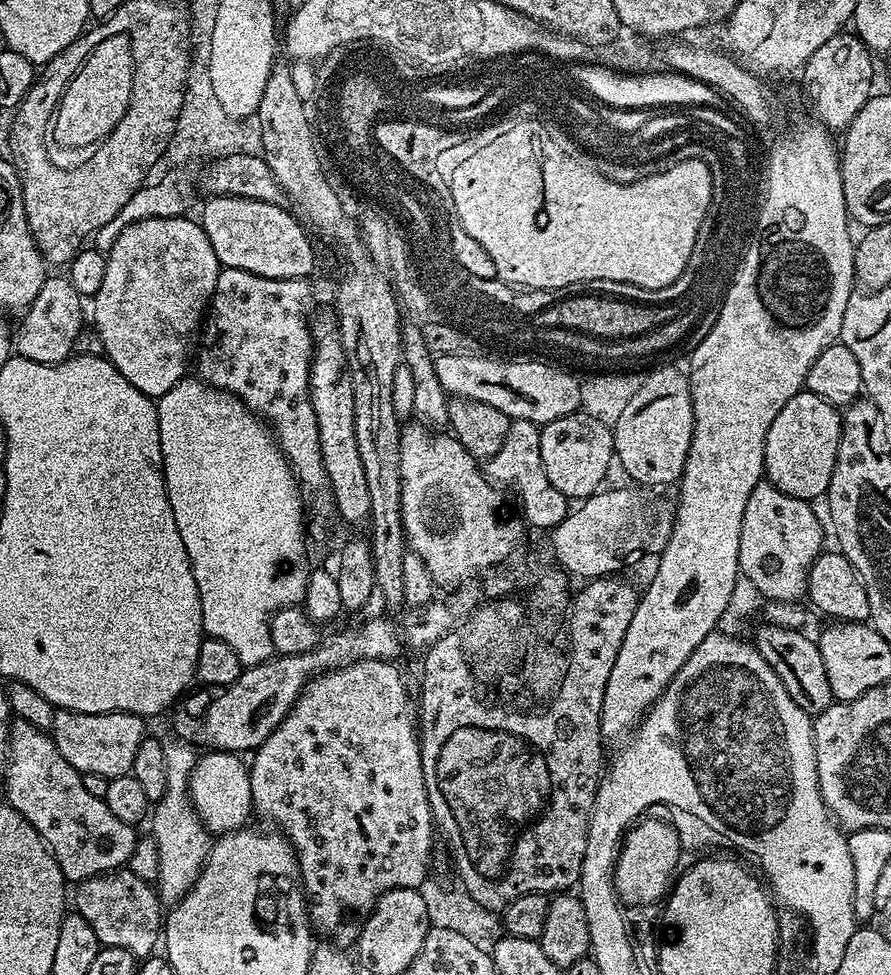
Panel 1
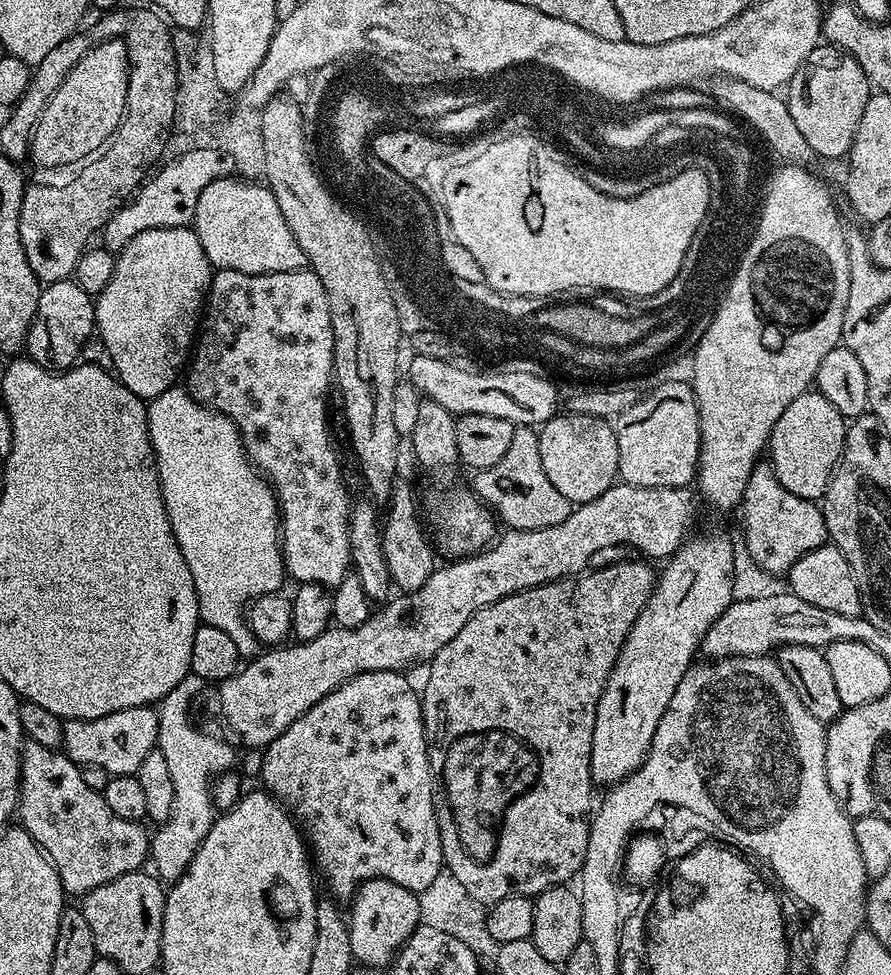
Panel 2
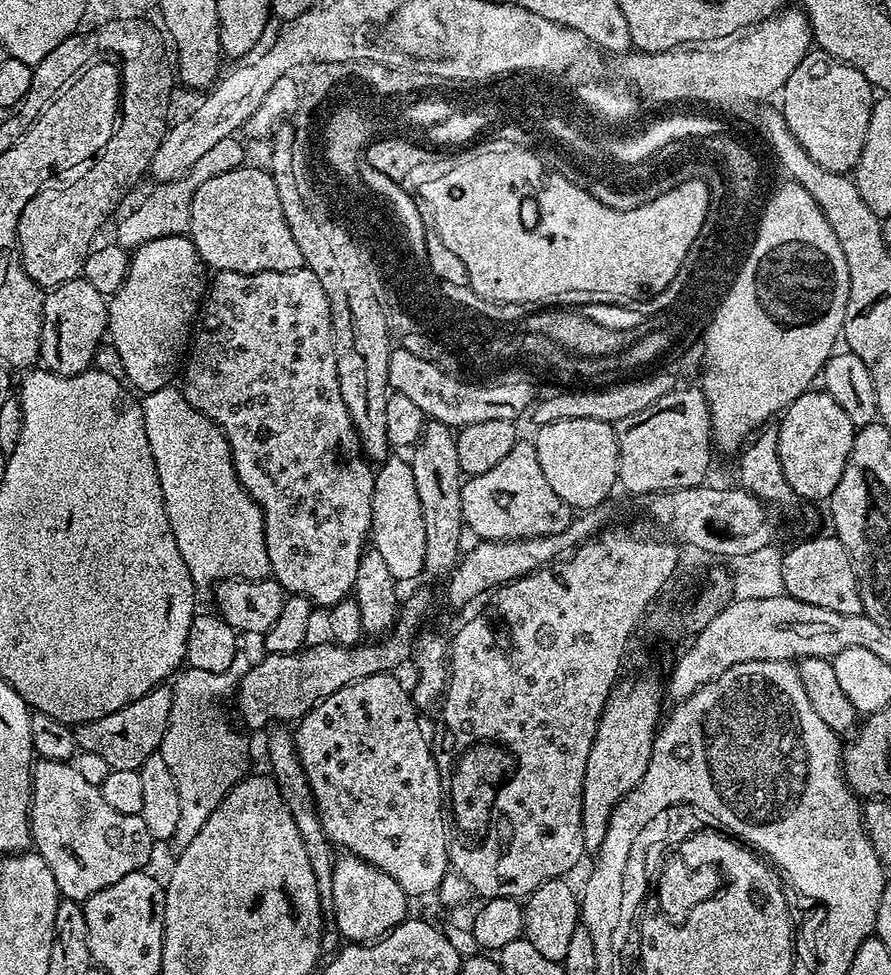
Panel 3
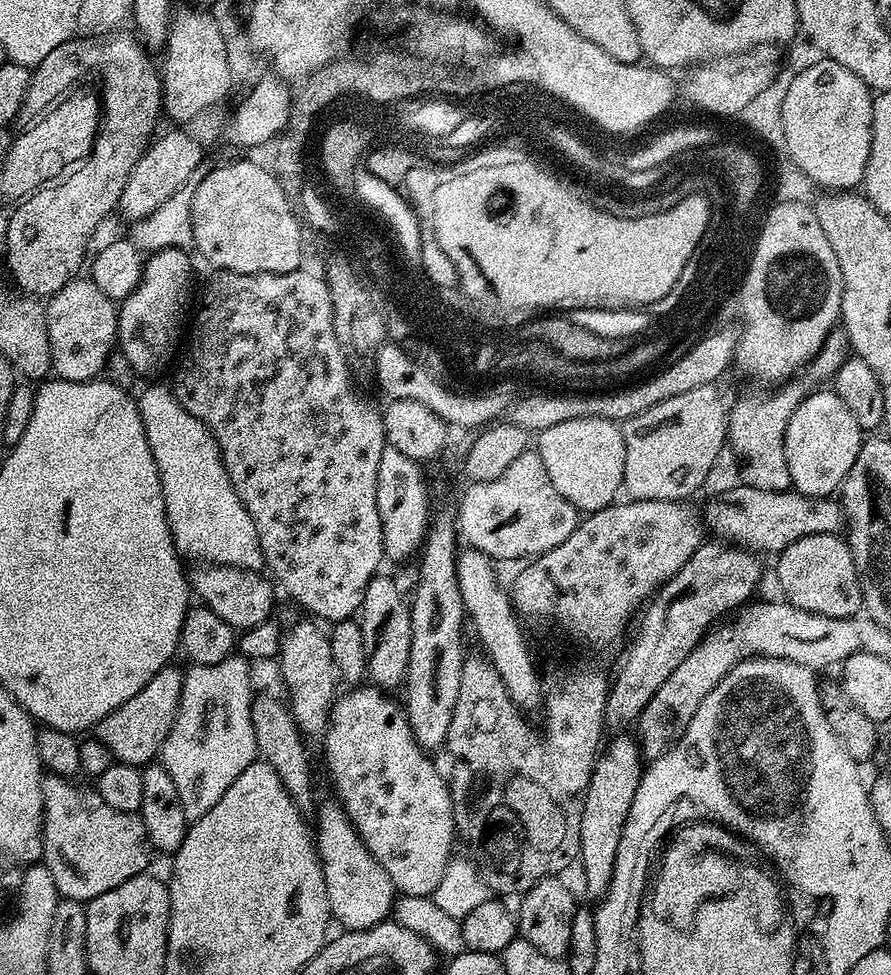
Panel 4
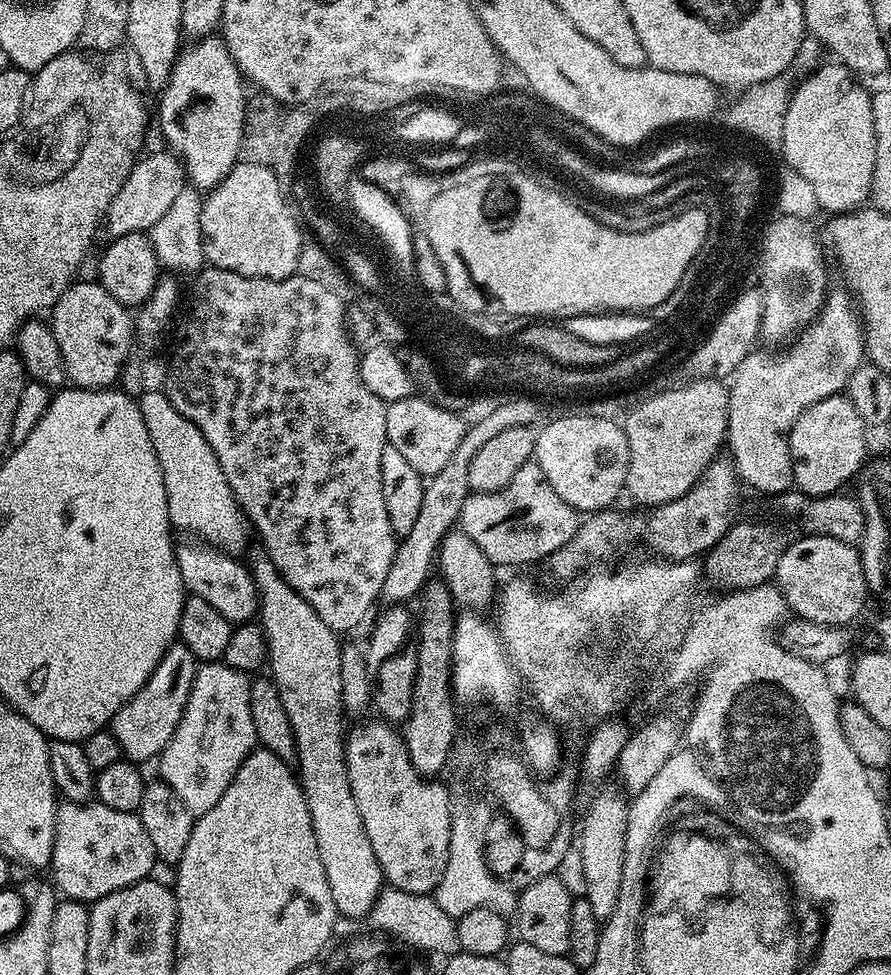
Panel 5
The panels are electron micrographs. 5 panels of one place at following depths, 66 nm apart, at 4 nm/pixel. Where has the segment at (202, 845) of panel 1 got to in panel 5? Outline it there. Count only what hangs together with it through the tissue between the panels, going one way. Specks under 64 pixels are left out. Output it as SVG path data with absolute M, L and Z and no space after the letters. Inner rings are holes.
M204 662L196 669L190 698L178 722L178 730L174 730L171 742L158 757L159 775L171 786L174 794L178 794L182 802L186 802L186 806L194 814L210 810L210 806L214 806L214 802L218 802L218 798L226 794L226 786L230 786L244 759L257 747L254 718L250 718L251 685L249 673L234 670L222 662Z

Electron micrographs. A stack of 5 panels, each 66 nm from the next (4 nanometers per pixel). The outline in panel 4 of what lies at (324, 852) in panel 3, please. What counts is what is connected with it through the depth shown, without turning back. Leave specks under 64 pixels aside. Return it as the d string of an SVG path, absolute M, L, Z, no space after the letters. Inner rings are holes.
M253 695L252 725L254 726L254 742L259 759L274 766L274 774L282 778L282 786L286 794L290 794L298 810L305 814L315 813L318 807L316 792L312 789L312 760L308 757L308 748L304 745L305 733L301 732L292 717L289 705L284 704L276 696Z

